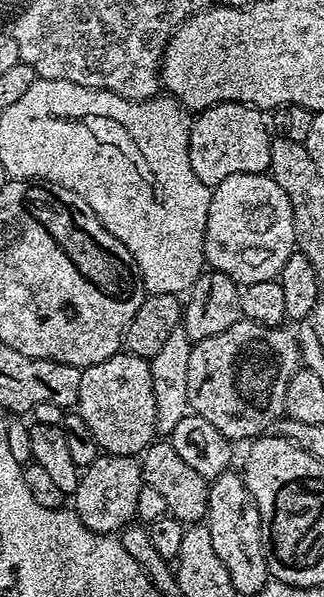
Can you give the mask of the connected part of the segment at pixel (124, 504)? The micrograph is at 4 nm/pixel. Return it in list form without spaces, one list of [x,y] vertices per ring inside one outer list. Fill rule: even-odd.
[[[104,453],[81,472],[80,482],[74,494],[74,511],[90,531],[119,534],[125,525],[133,524],[138,507],[138,491],[142,491],[144,485],[140,474],[140,462],[136,457]]]

